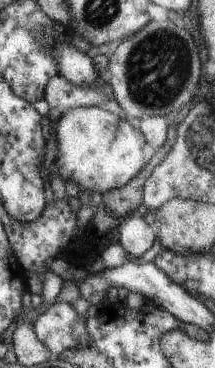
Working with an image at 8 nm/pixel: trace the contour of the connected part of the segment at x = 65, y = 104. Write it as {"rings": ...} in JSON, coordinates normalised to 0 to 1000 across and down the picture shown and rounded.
{"rings":[[[260,201],[223,220],[200,272],[233,293],[270,293],[298,304],[326,293],[474,288],[521,266],[526,247],[493,204],[465,207],[460,217],[437,217],[428,228],[363,234]]]}

